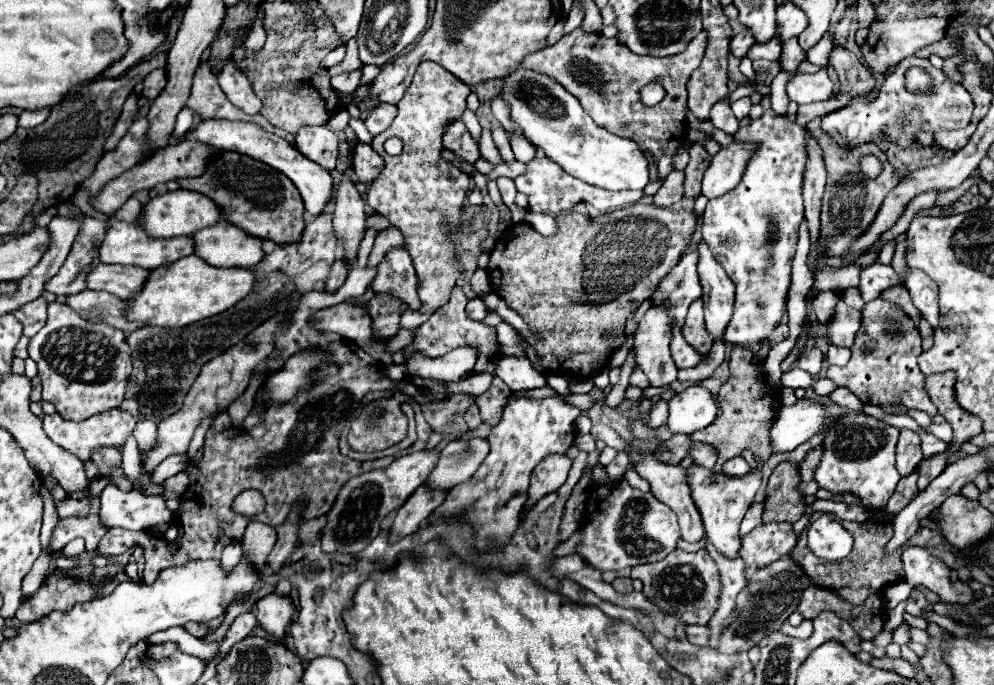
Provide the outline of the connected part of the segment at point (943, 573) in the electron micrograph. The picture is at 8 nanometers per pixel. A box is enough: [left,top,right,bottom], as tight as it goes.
[902,547,974,607]

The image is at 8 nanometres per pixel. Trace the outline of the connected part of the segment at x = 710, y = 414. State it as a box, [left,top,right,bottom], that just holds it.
[668,385,716,435]

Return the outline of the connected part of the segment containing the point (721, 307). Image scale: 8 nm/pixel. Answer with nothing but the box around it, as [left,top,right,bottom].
[698,241,734,341]

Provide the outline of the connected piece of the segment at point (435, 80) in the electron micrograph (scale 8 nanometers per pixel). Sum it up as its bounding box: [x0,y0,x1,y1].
[366,61,470,329]

